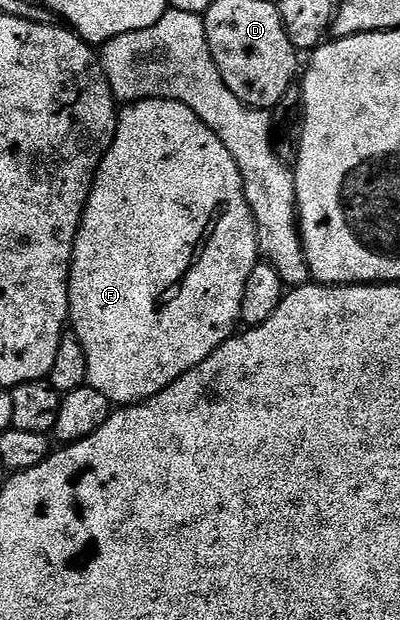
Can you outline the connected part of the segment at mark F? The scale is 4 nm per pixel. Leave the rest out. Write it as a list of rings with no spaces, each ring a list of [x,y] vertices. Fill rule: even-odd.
[[[144,98],[141,102],[129,102],[119,111],[116,119],[116,135],[100,161],[96,179],[90,196],[86,200],[84,215],[74,240],[72,267],[68,273],[68,316],[70,330],[78,336],[86,352],[86,372],[88,385],[93,386],[106,400],[123,408],[137,402],[144,402],[150,396],[165,390],[174,380],[190,372],[206,356],[210,356],[227,338],[233,337],[241,325],[242,291],[246,289],[246,279],[258,261],[256,245],[256,225],[252,210],[246,204],[242,176],[234,156],[226,152],[226,144],[214,136],[202,120],[186,104],[173,102],[167,98]]]

